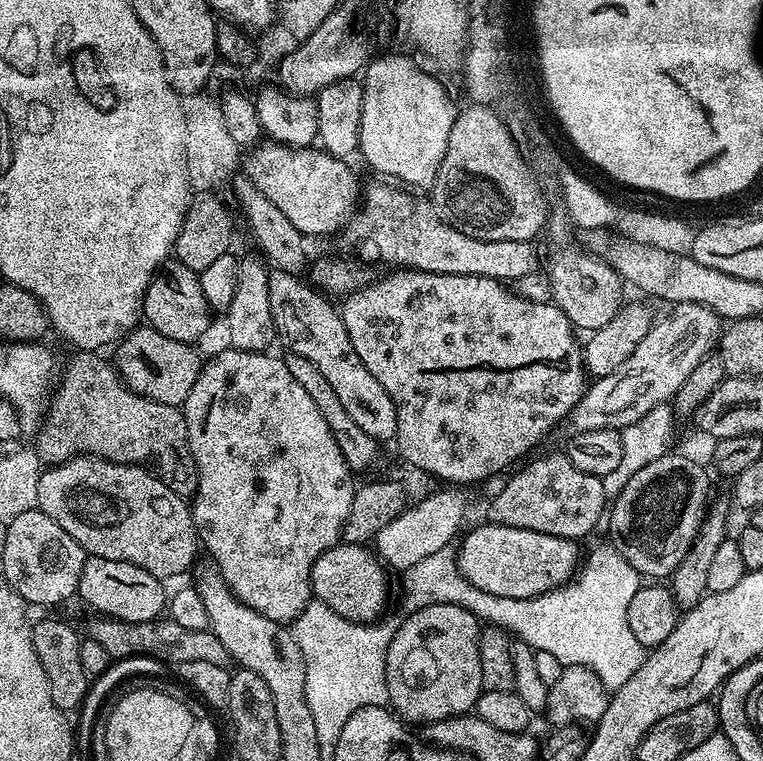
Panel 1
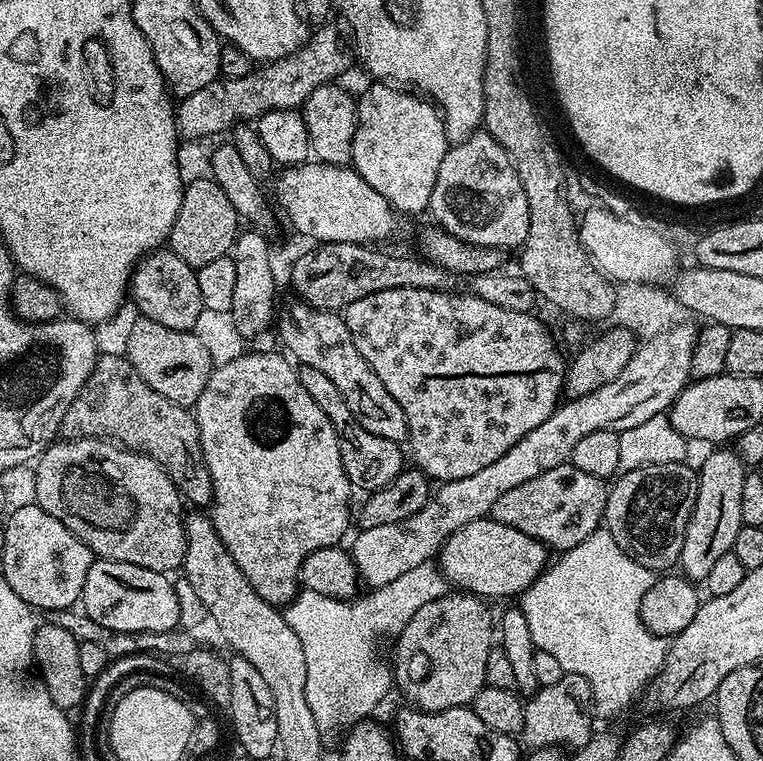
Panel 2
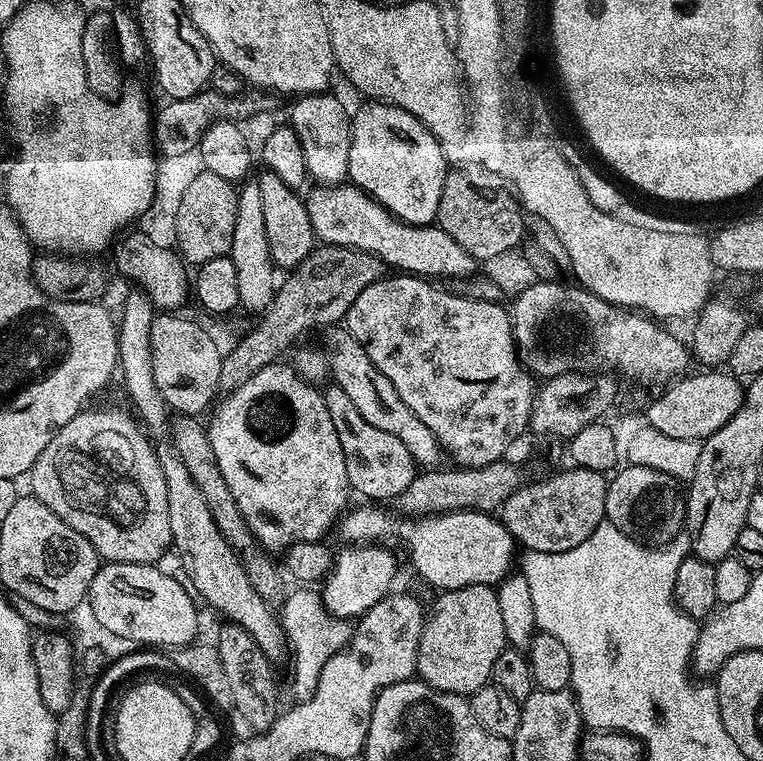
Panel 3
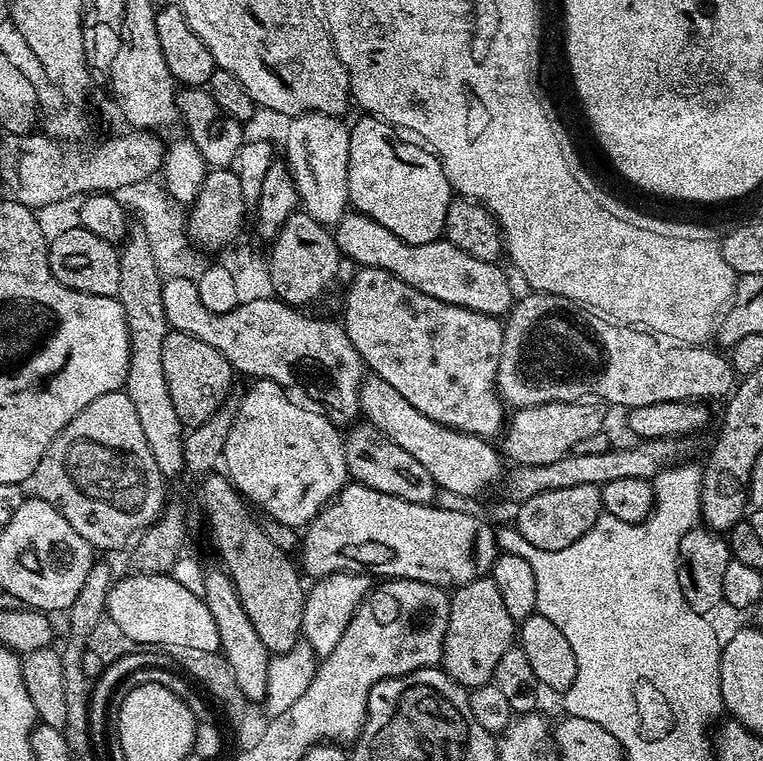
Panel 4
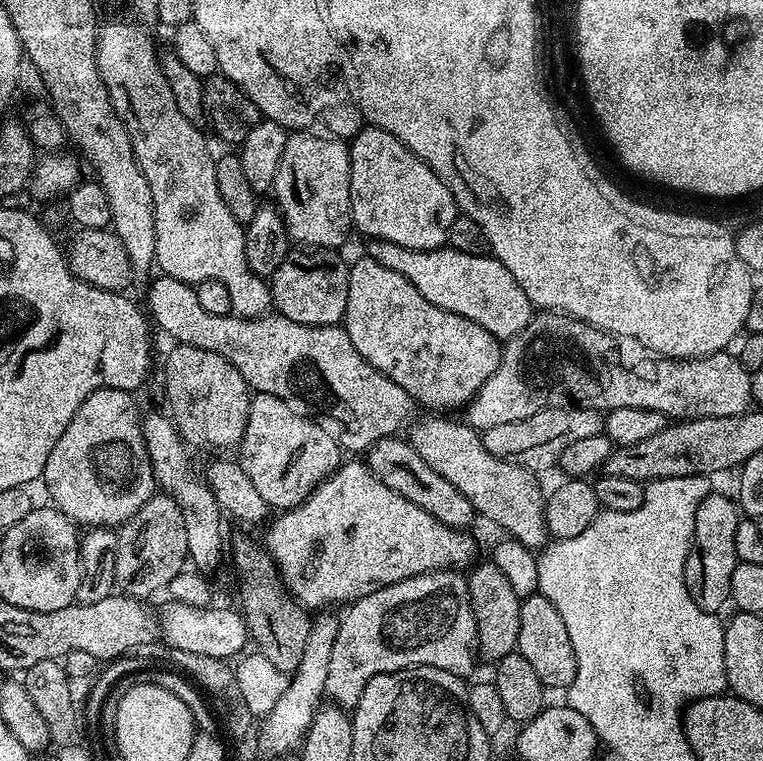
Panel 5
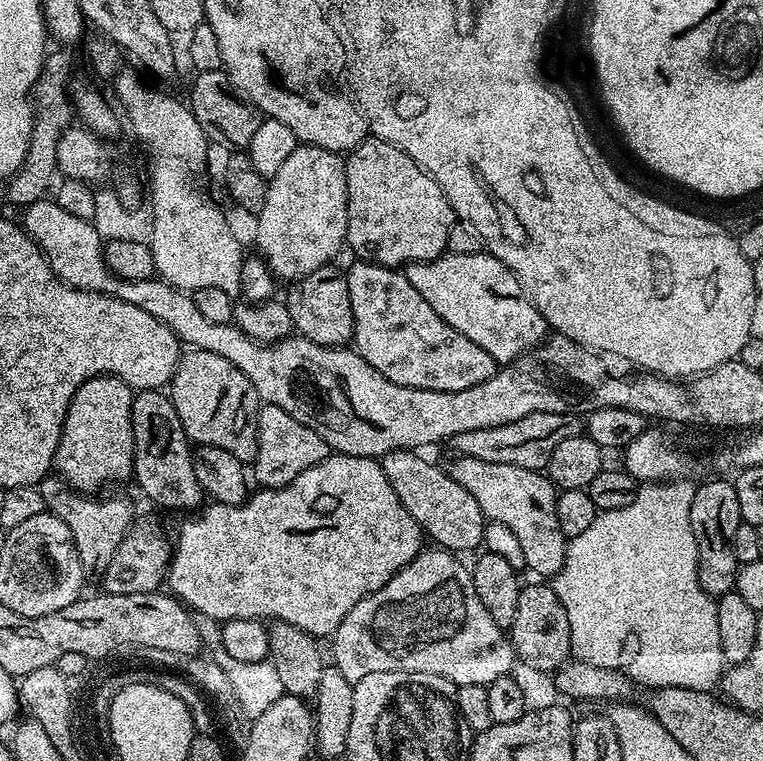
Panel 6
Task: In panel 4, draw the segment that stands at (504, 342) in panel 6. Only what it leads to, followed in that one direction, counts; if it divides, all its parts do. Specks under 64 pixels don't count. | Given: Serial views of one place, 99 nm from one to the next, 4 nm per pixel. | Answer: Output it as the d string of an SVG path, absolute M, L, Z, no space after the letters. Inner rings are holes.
M355 210L345 211L339 224L335 225L334 235L341 257L348 259L349 256L360 268L386 270L402 278L402 282L414 286L414 290L430 294L430 298L497 318L512 311L512 284L500 269L501 265L470 258L466 250L458 250L458 246L451 244L447 238L425 244L407 244L398 238L398 234L390 234L386 226L378 226L374 218L366 218Z

